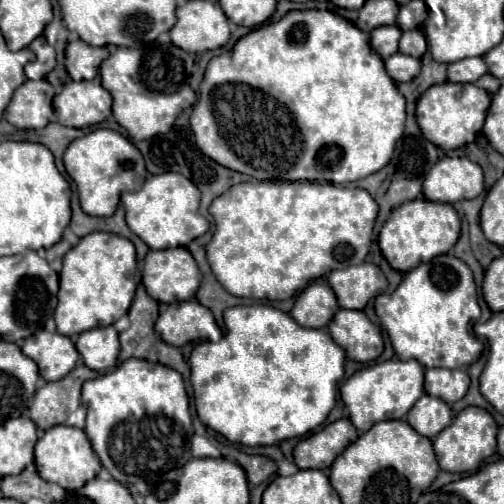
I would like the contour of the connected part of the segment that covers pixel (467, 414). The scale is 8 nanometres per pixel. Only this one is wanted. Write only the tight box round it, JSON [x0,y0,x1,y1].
[434,407,498,473]

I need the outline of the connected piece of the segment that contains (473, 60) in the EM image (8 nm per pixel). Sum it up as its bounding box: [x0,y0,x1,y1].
[448,57,488,83]

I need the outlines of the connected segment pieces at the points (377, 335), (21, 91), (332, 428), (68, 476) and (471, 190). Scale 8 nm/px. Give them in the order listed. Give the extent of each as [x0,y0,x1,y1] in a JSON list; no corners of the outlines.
[[328,309,384,363],[4,79,56,129],[294,419,358,469],[34,421,102,491],[424,157,484,203]]

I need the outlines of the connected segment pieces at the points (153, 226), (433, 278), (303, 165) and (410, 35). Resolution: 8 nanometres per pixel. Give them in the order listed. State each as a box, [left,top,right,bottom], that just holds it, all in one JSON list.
[[122,173,210,249],[374,255,484,369],[190,9,406,185],[400,29,426,59]]

